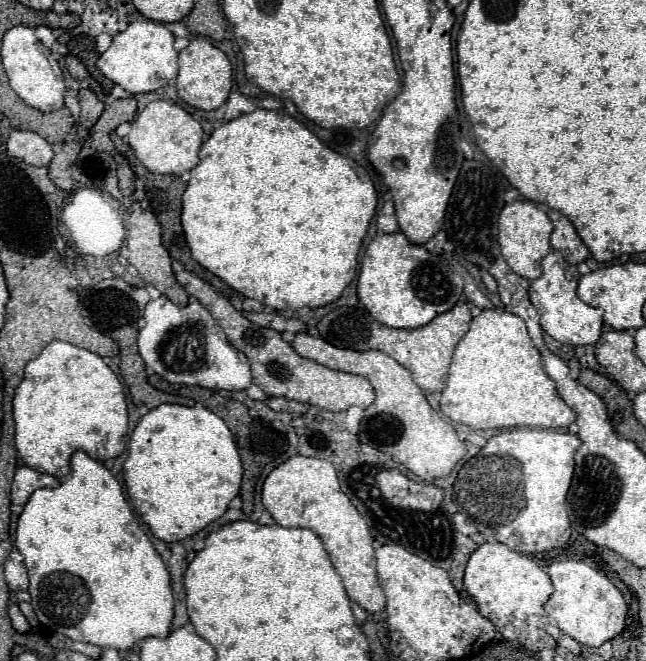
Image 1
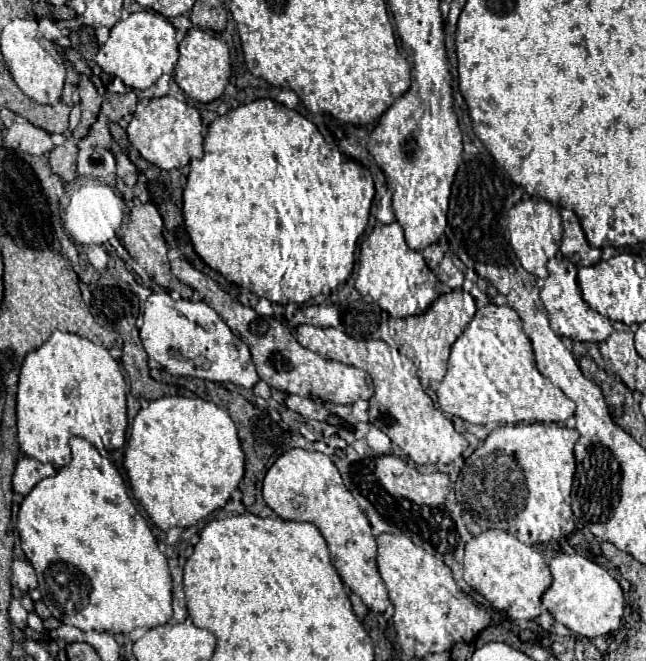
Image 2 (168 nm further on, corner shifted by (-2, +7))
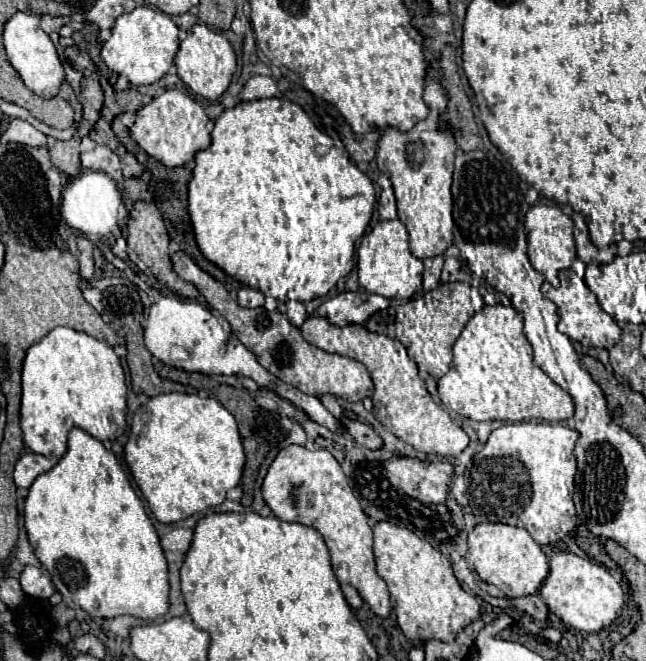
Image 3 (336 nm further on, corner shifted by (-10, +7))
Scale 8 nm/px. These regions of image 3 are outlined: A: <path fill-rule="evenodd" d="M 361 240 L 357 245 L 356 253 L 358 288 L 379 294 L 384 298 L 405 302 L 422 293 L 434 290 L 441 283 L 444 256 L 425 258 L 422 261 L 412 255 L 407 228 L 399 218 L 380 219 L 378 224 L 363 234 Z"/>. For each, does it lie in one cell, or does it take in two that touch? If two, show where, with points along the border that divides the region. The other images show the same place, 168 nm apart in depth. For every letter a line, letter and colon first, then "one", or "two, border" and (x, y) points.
A: two, border (423, 261), (421, 274), (422, 292)

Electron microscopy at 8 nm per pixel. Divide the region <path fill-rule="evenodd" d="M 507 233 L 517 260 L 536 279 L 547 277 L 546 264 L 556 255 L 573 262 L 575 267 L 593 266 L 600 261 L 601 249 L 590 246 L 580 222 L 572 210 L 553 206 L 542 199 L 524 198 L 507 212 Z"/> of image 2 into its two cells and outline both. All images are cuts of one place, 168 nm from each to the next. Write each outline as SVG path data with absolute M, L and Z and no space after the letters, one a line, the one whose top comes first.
M526 197L514 204L512 209L507 212L507 233L510 245L522 268L533 274L536 279L547 277L548 260L559 255L559 244L563 232L559 209L546 200Z
M560 208L563 227L559 255L573 262L575 267L593 266L600 261L601 249L590 246L580 222L572 210Z

